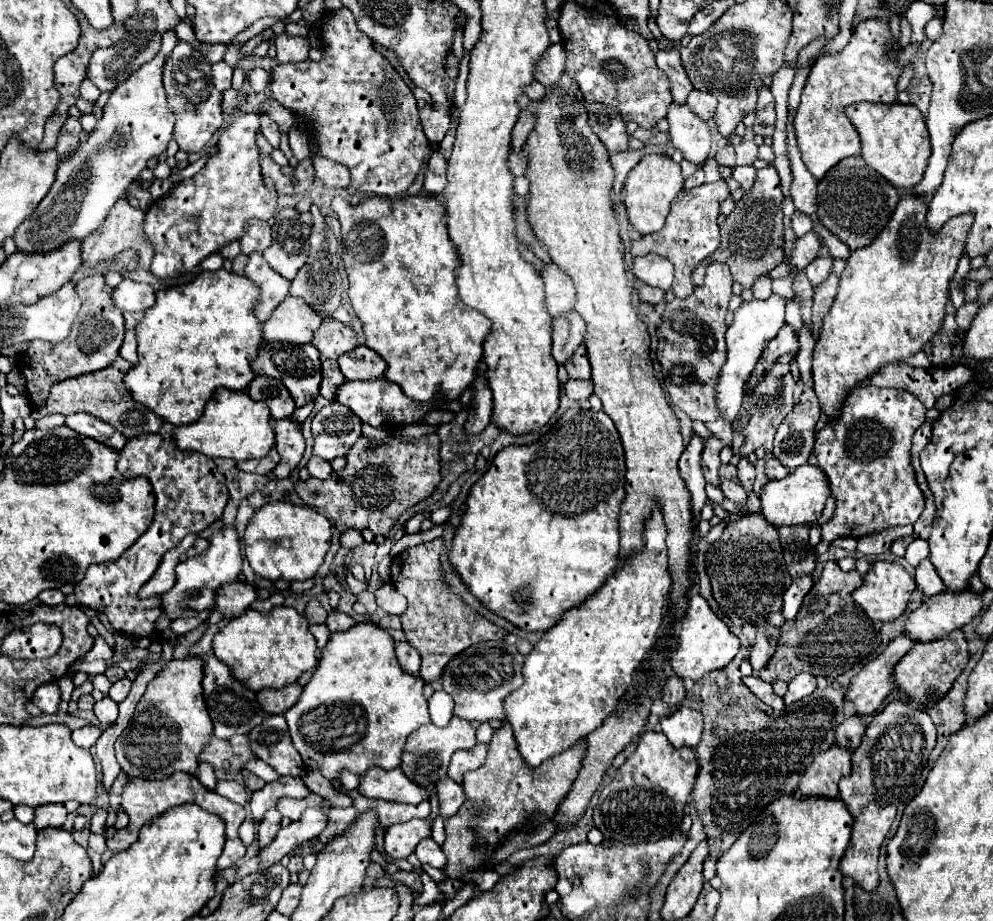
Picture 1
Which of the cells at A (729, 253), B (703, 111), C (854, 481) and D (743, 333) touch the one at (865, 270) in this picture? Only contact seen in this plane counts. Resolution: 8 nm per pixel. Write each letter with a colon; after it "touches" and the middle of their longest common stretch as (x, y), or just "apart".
A: apart
B: apart
C: touches (844, 399)
D: apart

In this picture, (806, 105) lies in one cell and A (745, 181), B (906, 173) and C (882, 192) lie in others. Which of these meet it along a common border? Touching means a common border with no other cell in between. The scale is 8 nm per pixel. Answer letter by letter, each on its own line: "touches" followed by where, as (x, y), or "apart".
A: apart
B: touches (853, 124)
C: touches (837, 163)

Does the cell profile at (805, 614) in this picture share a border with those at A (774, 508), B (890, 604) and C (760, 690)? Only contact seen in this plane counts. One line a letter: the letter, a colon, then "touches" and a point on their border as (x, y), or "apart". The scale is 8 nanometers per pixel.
A: apart
B: touches (858, 603)
C: touches (763, 679)

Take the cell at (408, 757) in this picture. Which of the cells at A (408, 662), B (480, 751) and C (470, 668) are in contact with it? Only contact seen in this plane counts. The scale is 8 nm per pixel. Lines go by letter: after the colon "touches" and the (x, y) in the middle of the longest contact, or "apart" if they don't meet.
A: apart
B: touches (453, 754)
C: touches (462, 719)

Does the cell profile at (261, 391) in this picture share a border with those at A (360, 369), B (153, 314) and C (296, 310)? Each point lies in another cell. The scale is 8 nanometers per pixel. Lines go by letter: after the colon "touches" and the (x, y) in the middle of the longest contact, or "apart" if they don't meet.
A: apart
B: touches (249, 382)
C: apart

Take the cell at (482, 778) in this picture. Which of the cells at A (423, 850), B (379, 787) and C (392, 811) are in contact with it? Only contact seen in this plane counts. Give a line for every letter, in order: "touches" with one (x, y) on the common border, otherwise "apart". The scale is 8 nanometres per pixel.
A: touches (443, 850)
B: apart
C: apart

